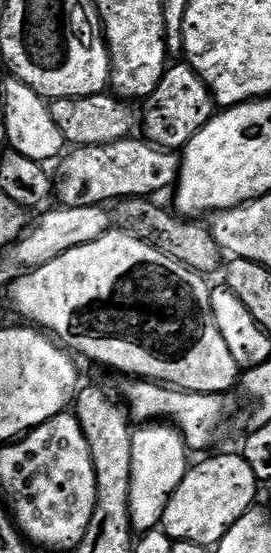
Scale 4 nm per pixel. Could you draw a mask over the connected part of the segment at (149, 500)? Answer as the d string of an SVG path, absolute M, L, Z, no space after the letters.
M146 424L132 433L130 461L130 522L137 533L161 527L166 506L178 490L178 482L186 478L190 467L190 449L184 436L169 424Z

